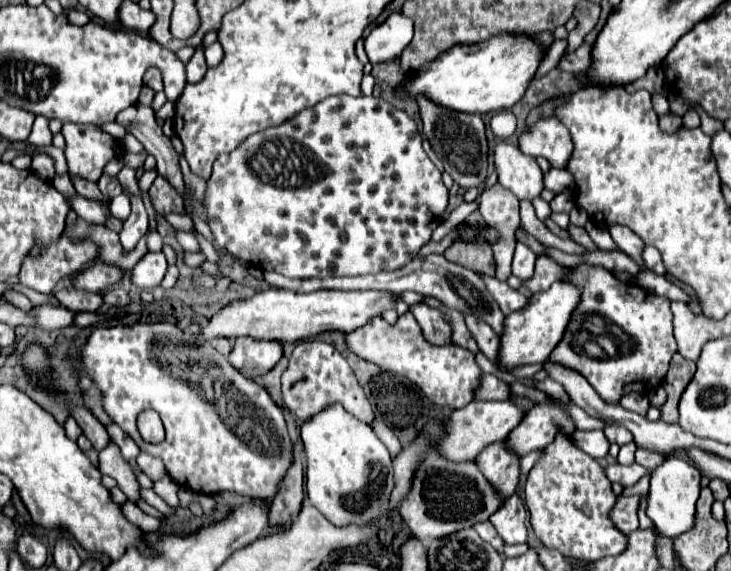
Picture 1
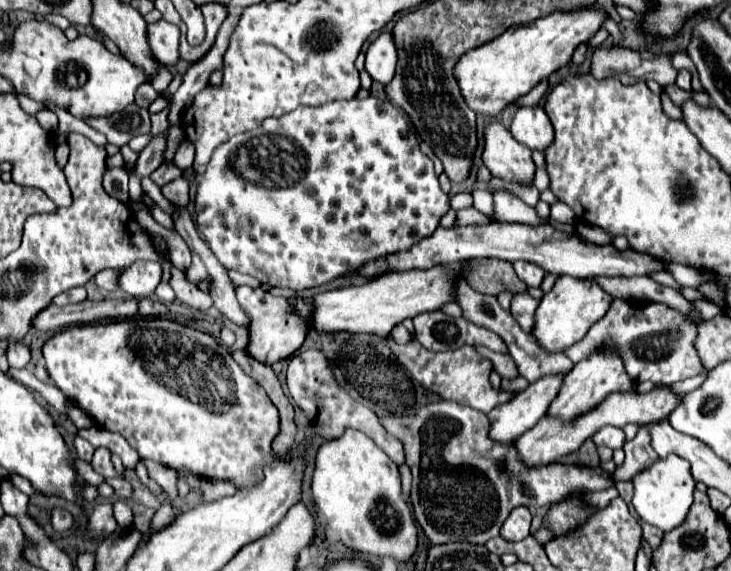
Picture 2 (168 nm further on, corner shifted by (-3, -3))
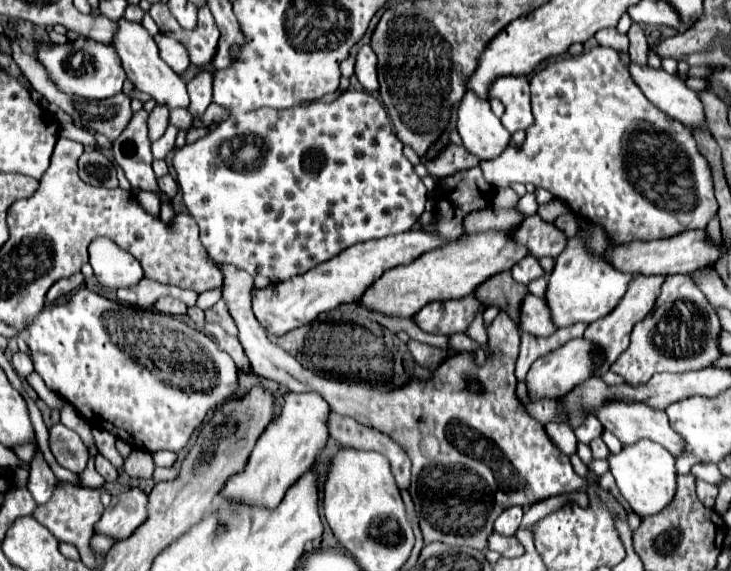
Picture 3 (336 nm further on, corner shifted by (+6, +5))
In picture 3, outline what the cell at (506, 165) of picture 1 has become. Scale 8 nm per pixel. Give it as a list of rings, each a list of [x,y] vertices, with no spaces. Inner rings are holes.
[[[466,93],[458,107],[458,133],[464,147],[482,161],[498,157],[510,145],[510,131],[492,113],[486,99]]]

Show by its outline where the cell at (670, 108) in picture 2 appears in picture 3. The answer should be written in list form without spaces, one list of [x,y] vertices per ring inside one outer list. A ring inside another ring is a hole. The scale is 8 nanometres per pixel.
[[[632,23],[630,31],[628,31],[628,39],[630,39],[630,49],[628,49],[630,59],[638,65],[648,65],[648,43],[646,43],[646,35],[638,23]]]

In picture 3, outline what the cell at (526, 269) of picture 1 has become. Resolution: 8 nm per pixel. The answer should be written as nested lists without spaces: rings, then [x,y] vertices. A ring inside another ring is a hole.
[[[526,255],[522,261],[518,261],[518,265],[514,265],[512,275],[514,275],[514,279],[516,279],[518,283],[528,285],[530,281],[534,281],[534,279],[542,277],[542,275],[544,275],[544,271],[542,271],[542,267],[538,265],[538,259],[536,259],[536,257]]]

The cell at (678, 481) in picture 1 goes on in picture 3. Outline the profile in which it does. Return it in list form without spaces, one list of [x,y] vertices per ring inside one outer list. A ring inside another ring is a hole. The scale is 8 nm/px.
[[[648,439],[638,441],[636,445],[624,445],[624,449],[618,455],[608,457],[608,463],[620,493],[640,517],[660,513],[674,499],[676,475],[678,475],[676,457],[670,455],[668,449],[662,449],[662,445],[652,443]]]

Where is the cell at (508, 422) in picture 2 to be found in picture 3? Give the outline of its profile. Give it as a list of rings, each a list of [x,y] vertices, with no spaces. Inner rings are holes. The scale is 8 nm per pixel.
[[[572,339],[554,353],[548,353],[540,359],[534,361],[530,371],[526,373],[526,389],[528,389],[528,399],[530,403],[536,403],[540,399],[556,399],[562,393],[566,395],[570,389],[580,385],[584,379],[592,375],[592,369],[596,367],[598,359],[594,355],[594,345],[586,339]]]

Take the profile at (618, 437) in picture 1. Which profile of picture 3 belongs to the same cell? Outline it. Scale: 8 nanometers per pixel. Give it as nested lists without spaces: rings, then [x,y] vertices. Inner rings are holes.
[[[588,415],[586,421],[580,427],[574,429],[574,433],[576,433],[576,437],[578,437],[580,443],[590,443],[592,439],[600,437],[602,431],[604,431],[604,427],[602,427],[602,423],[594,415]]]

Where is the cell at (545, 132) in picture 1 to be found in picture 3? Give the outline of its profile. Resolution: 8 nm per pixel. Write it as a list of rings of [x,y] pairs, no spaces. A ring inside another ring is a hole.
[[[500,77],[490,87],[490,97],[498,97],[506,111],[502,115],[502,125],[516,133],[534,125],[534,115],[530,109],[530,87],[526,77]]]

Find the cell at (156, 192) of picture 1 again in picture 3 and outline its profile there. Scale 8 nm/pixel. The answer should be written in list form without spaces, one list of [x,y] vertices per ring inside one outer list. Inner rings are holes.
[[[172,175],[160,177],[160,179],[158,179],[158,185],[160,185],[160,189],[162,189],[168,197],[174,197],[174,195],[178,193],[178,185],[176,185],[176,181],[172,179]]]

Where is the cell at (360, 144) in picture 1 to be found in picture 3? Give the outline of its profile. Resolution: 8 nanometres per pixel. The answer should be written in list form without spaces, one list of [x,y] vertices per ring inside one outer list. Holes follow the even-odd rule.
[[[356,89],[344,91],[332,103],[314,101],[314,103],[308,103],[308,105],[298,105],[298,107],[290,107],[290,109],[282,109],[282,111],[258,109],[258,111],[252,111],[252,113],[246,113],[246,115],[230,117],[230,119],[222,121],[208,135],[204,135],[198,141],[178,149],[172,165],[174,165],[176,175],[178,175],[178,183],[180,183],[180,189],[182,189],[182,195],[184,195],[184,203],[186,203],[190,215],[196,219],[196,223],[200,227],[200,241],[202,241],[204,249],[208,251],[208,255],[218,263],[236,265],[238,269],[248,271],[252,277],[264,275],[272,281],[274,279],[284,281],[284,279],[290,279],[294,275],[302,275],[308,269],[312,269],[314,265],[336,257],[338,253],[342,253],[344,249],[348,249],[356,243],[364,243],[364,241],[370,241],[370,239],[410,231],[418,223],[420,215],[424,213],[424,207],[426,207],[426,187],[424,187],[422,179],[418,177],[418,173],[414,171],[414,165],[404,157],[402,143],[398,141],[398,137],[394,137],[394,129],[392,129],[390,117],[388,117],[382,101],[376,99],[372,93],[356,91]]]

